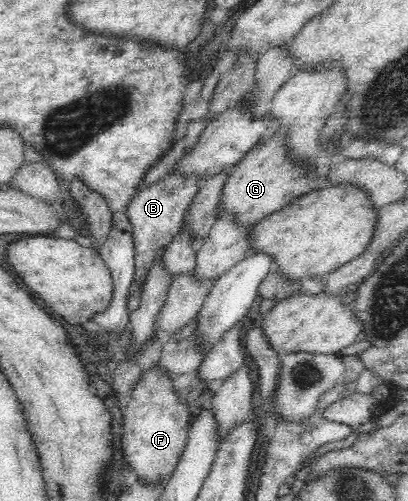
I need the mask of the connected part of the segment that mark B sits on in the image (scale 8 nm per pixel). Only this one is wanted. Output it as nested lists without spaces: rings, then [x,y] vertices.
[[[167,173],[158,181],[151,183],[148,187],[141,188],[129,205],[125,207],[125,212],[129,221],[133,224],[132,234],[135,250],[135,273],[134,280],[127,296],[127,309],[129,312],[137,310],[141,302],[141,295],[147,280],[151,265],[155,257],[165,250],[171,240],[180,232],[193,196],[199,190],[199,184],[202,182],[199,173]]]

